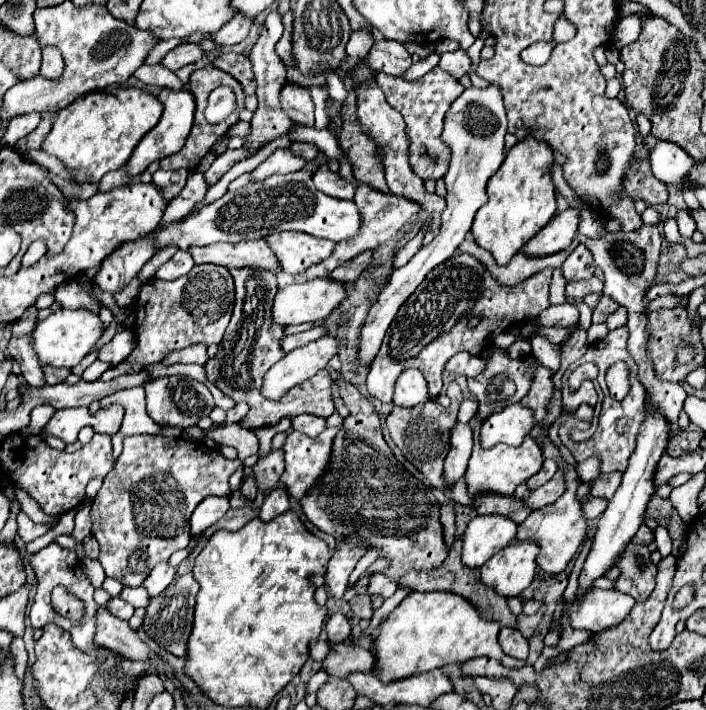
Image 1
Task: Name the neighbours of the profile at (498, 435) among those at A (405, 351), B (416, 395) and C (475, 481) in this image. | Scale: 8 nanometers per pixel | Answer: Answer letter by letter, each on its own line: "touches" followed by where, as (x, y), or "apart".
A: apart
B: apart
C: touches (497, 443)

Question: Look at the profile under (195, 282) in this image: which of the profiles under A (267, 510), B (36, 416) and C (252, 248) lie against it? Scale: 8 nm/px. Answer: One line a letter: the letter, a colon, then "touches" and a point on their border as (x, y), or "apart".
A: apart
B: apart
C: touches (213, 263)

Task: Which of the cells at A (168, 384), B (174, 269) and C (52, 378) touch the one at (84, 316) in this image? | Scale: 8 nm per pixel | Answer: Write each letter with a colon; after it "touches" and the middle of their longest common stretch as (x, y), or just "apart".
A: apart
B: apart
C: touches (56, 366)

